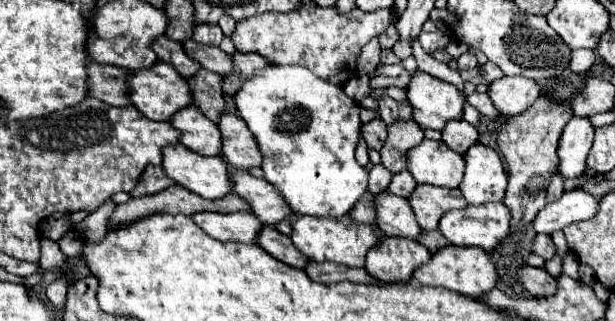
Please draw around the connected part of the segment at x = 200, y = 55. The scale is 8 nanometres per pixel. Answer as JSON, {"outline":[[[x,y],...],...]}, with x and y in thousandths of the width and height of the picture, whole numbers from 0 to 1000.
{"outline":[[[312,121],[299,128],[299,159],[319,184],[332,215],[341,215],[354,234],[371,234],[380,221],[380,196],[377,196],[377,178],[367,171],[358,146],[345,146],[345,140],[325,140]]]}

